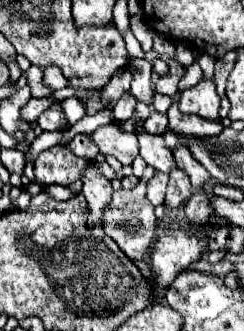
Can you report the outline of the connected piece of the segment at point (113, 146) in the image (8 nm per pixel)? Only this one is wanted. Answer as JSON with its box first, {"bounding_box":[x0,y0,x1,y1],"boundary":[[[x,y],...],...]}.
{"bounding_box":[88,124,138,166],"boundary":[[[114,124],[100,126],[92,134],[88,134],[88,138],[98,146],[98,150],[102,154],[112,154],[124,166],[130,166],[132,160],[138,156],[138,140],[136,140],[136,134],[134,132],[132,134],[126,134],[120,128],[116,128]]]}

